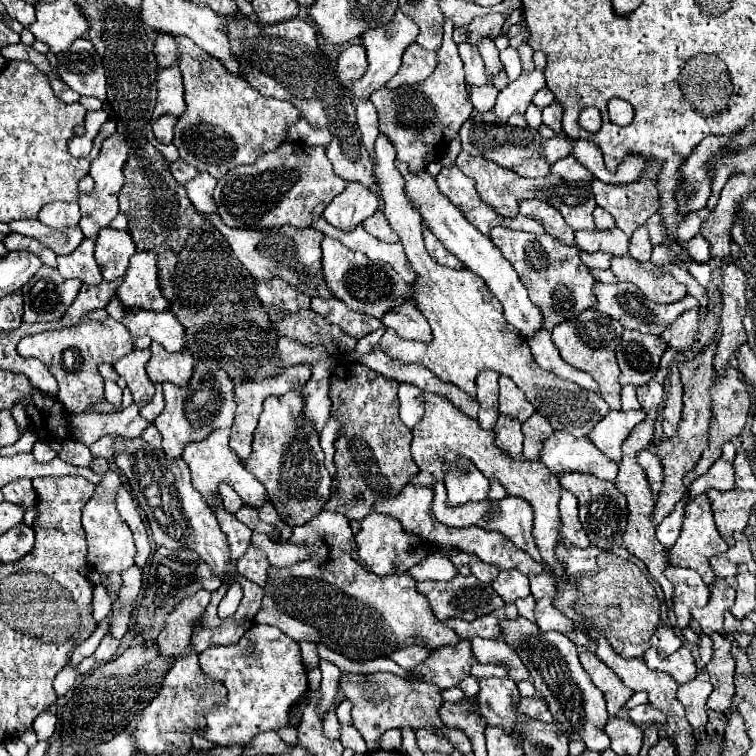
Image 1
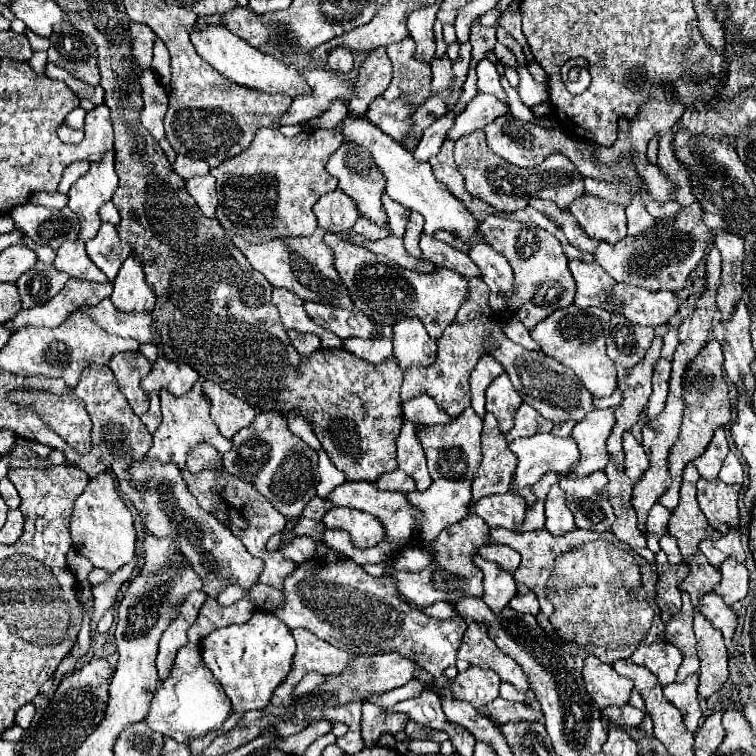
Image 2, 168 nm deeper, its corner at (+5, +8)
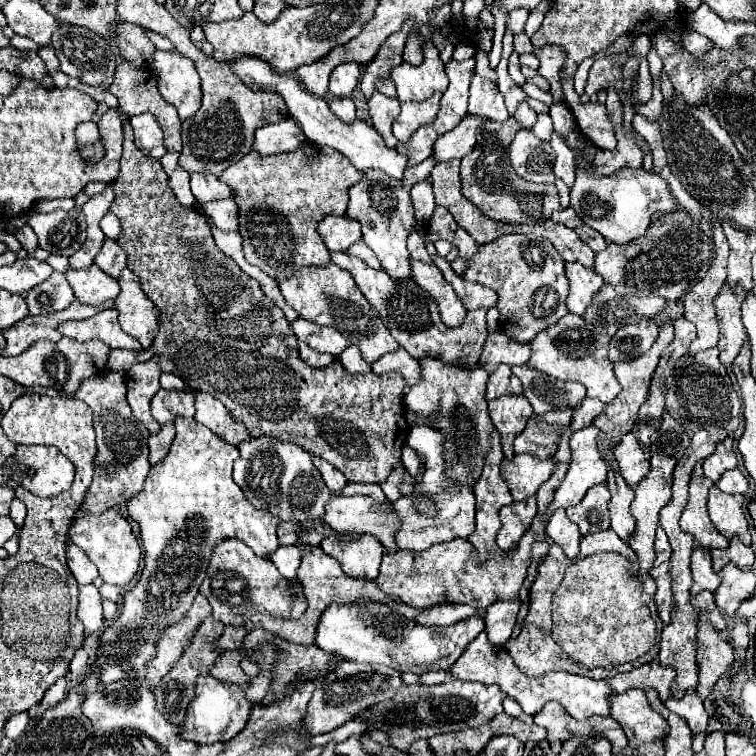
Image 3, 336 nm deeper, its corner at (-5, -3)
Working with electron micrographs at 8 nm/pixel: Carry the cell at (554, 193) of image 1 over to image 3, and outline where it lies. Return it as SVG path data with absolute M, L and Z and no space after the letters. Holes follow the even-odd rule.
M514 117L504 123L486 121L478 129L478 141L460 163L460 179L462 179L462 195L474 203L486 217L496 219L500 223L526 223L538 225L550 219L554 211L560 211L558 191L554 185L534 185L512 173L508 161L508 147L516 135L516 131L524 129Z

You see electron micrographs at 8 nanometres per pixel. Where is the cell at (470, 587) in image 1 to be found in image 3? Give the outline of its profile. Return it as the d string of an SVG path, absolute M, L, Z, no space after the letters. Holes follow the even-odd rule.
M526 531L514 553L494 553L482 567L474 563L474 547L468 543L468 539L436 543L426 551L398 549L396 553L390 553L384 549L376 583L394 601L414 609L426 609L438 603L464 603L484 611L496 599L518 599L528 565L532 563L532 545L536 541L538 537L532 531Z

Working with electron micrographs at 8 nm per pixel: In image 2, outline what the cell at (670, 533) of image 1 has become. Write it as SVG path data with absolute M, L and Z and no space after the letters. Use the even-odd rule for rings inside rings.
M660 502L652 506L652 510L648 512L648 522L646 522L646 536L648 536L648 548L658 554L660 552L660 546L658 546L658 540L666 534L666 524L668 524L668 518L672 516L670 508L662 506Z

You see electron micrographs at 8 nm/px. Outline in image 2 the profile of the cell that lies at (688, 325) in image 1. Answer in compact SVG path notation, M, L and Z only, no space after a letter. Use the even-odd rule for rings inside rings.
M614 284L612 304L608 312L624 314L628 320L640 326L662 326L680 308L680 300L672 292L650 292L630 284Z

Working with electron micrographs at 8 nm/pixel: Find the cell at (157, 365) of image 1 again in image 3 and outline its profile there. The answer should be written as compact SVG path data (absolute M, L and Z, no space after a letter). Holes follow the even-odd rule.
M160 389L152 399L152 415L160 425L174 423L176 417L194 417L194 395L190 391Z

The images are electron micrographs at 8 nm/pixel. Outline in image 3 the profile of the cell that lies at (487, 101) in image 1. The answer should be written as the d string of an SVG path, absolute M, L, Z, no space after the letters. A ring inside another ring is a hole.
M522 103L518 109L516 109L516 113L514 113L514 117L516 117L516 121L518 123L522 123L524 127L534 127L534 123L536 123L536 111L528 105L528 103Z

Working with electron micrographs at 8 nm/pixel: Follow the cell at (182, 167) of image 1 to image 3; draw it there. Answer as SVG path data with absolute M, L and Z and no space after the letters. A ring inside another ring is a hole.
M194 173L190 177L190 185L192 185L192 193L198 203L236 197L236 193L226 183L222 183L218 177L214 177L210 173Z

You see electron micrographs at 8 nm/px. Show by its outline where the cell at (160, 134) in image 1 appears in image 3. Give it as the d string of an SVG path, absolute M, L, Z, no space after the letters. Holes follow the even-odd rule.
M142 113L142 115L134 115L130 119L132 129L134 129L134 143L136 147L154 159L160 159L166 153L164 147L164 135L162 129L158 127L158 121L154 119L154 115L150 113Z

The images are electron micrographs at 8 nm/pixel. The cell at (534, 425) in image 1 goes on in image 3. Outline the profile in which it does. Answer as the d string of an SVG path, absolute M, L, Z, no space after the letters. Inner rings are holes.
M554 409L546 415L532 415L526 429L514 441L514 453L528 453L538 459L550 459L562 433L572 423L572 409Z

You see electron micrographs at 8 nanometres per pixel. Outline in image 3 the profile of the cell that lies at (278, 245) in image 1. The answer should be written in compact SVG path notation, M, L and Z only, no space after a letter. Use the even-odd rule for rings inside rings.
M330 263L330 267L304 267L302 271L296 271L292 279L280 283L280 291L300 317L322 327L334 327L342 331L342 335L360 349L364 361L368 363L374 363L378 357L398 347L378 311L366 301L354 283L352 275L334 267L334 263Z

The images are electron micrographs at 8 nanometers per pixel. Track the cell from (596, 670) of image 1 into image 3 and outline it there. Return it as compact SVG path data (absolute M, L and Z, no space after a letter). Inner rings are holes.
M630 689L622 695L612 693L610 715L624 729L632 749L650 741L662 741L668 733L666 719L648 705L642 689Z

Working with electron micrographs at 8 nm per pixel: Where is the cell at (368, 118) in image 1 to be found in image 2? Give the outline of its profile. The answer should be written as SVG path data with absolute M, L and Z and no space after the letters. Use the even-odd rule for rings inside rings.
M386 192L382 194L382 204L384 204L384 210L386 210L386 216L388 216L388 226L392 230L392 234L396 236L402 236L404 234L404 224L406 224L406 218L408 218L408 208L400 206L398 202L394 202Z

